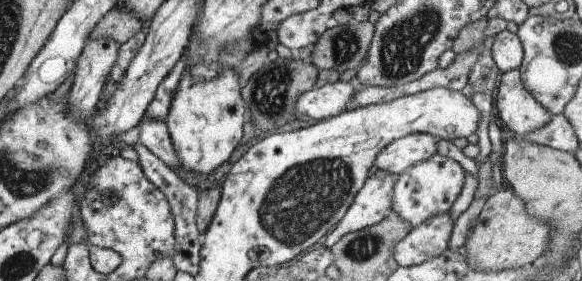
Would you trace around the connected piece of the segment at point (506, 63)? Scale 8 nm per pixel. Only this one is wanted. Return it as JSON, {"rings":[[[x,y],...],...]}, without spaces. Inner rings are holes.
{"rings":[[[505,29],[494,36],[490,54],[498,69],[505,73],[520,69],[524,58],[524,47],[518,34]]]}

